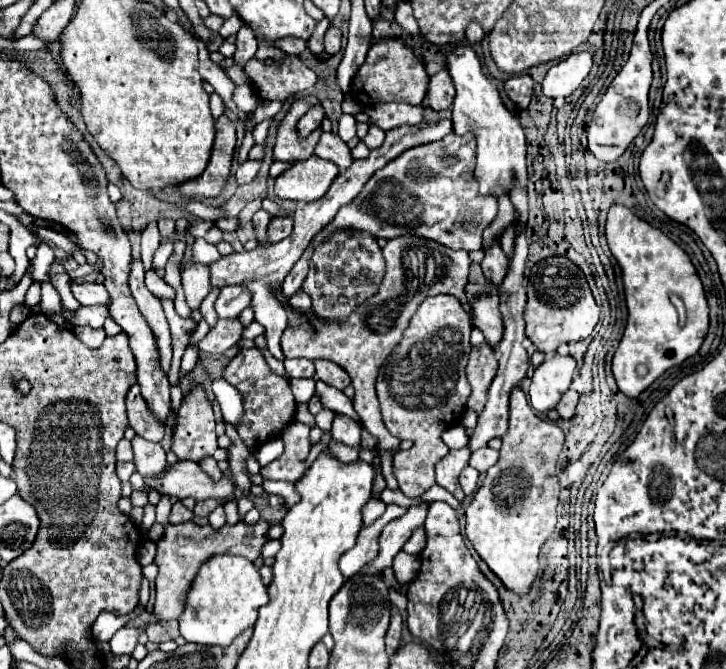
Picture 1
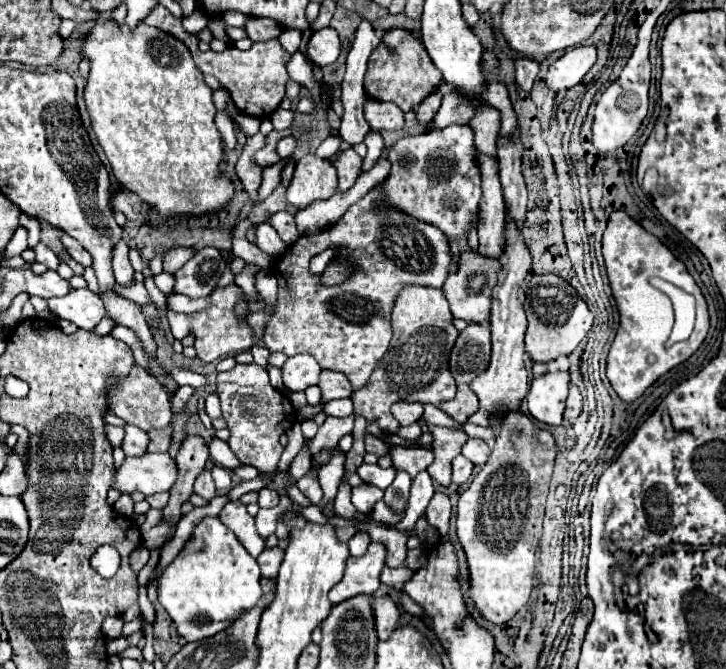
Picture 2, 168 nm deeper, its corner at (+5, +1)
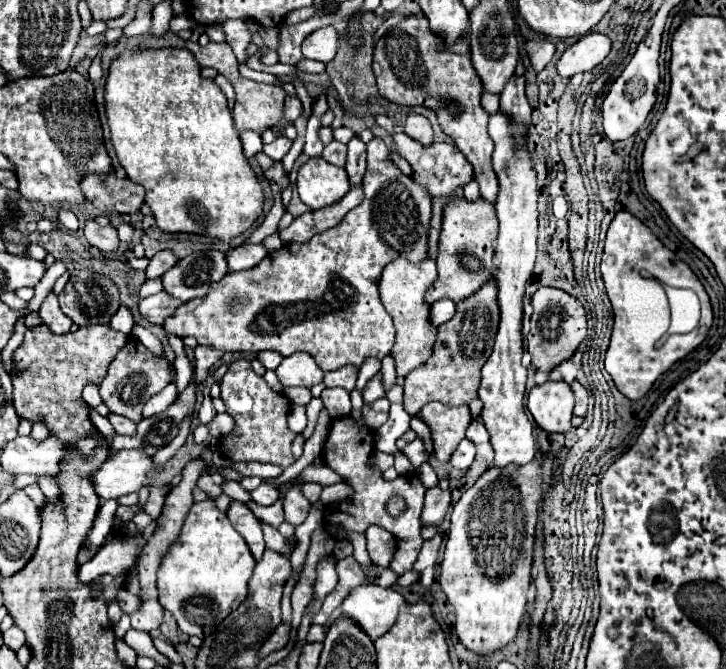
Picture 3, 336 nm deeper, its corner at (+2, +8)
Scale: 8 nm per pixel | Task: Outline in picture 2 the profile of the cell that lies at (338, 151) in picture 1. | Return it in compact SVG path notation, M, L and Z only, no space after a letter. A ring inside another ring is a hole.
M347 149L329 157L329 161L337 169L339 191L347 191L349 187L353 187L353 183L361 173L361 157L353 149Z

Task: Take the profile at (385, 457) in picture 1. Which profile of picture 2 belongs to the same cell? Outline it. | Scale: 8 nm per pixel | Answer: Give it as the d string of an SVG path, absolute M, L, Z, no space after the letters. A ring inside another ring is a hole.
M365 435L365 451L367 453L373 453L373 455L377 455L377 457L383 457L383 455L387 455L387 451L389 451L389 447L381 441L381 439L377 439L375 435Z

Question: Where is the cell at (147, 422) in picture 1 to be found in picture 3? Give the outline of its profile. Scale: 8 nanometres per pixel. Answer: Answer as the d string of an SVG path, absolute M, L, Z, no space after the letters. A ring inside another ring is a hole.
M128 336L124 348L116 354L106 378L100 384L100 396L110 412L130 418L132 422L142 420L142 408L146 400L158 394L170 382L170 362L162 356L152 354L138 338Z

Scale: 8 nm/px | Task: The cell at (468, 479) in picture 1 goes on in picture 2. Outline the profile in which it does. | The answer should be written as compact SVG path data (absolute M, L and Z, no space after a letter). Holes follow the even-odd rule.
M457 455L453 459L453 483L455 485L463 485L473 471L473 463L469 459L465 459L463 455Z

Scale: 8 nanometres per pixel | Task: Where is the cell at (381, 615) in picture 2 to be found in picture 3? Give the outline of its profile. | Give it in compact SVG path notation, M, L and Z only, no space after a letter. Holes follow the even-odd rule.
M362 584L344 598L344 602L340 604L340 608L336 608L336 612L332 612L324 630L328 630L330 624L336 622L340 616L346 616L354 620L354 624L360 624L360 628L364 628L364 632L372 640L376 640L384 636L396 622L402 604L404 598L394 588Z

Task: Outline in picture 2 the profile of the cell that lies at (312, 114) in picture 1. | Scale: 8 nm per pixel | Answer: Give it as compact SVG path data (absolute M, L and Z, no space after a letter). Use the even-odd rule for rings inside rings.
M287 135L277 143L277 153L279 153L279 157L285 159L295 151L295 147L297 147L297 137L295 135Z

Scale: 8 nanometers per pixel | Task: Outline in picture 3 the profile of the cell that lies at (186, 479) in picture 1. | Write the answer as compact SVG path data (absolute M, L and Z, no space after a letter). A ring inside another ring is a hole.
M140 448L122 450L104 464L100 464L100 468L92 472L90 480L92 486L96 488L96 494L102 500L110 500L130 492L138 492L140 488L148 486L158 472L158 470L150 472L150 468L152 458L148 458Z

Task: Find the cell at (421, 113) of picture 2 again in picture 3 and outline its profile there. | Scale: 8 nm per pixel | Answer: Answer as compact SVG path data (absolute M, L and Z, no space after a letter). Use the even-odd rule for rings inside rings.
M408 116L404 134L408 134L412 140L428 146L432 142L432 126L424 116Z

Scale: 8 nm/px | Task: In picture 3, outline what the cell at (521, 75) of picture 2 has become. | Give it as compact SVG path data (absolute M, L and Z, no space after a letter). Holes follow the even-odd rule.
M528 40L526 42L526 52L532 60L532 66L536 72L544 70L546 64L552 60L556 46L550 40Z

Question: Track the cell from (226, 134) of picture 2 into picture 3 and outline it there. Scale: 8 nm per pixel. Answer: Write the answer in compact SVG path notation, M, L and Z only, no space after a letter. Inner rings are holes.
M240 132L240 140L242 140L242 146L244 146L246 158L252 158L258 152L262 152L264 144L262 144L262 138L256 132Z

